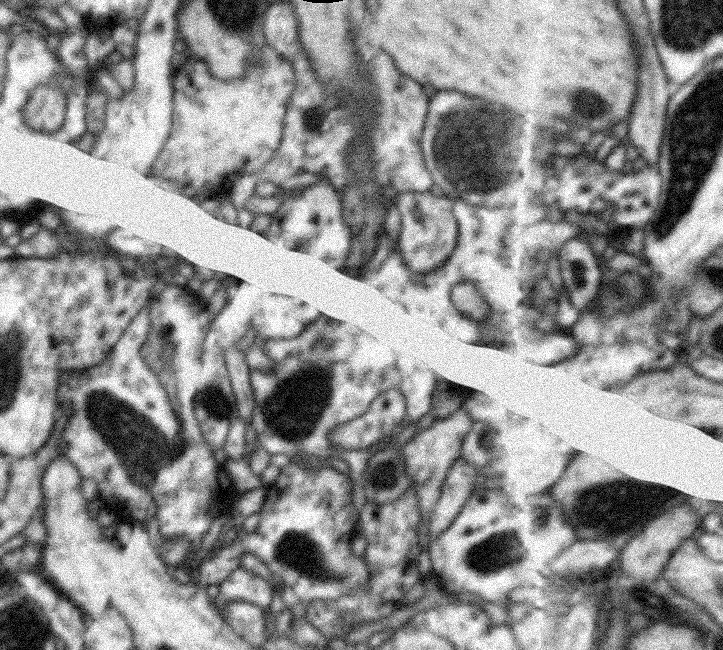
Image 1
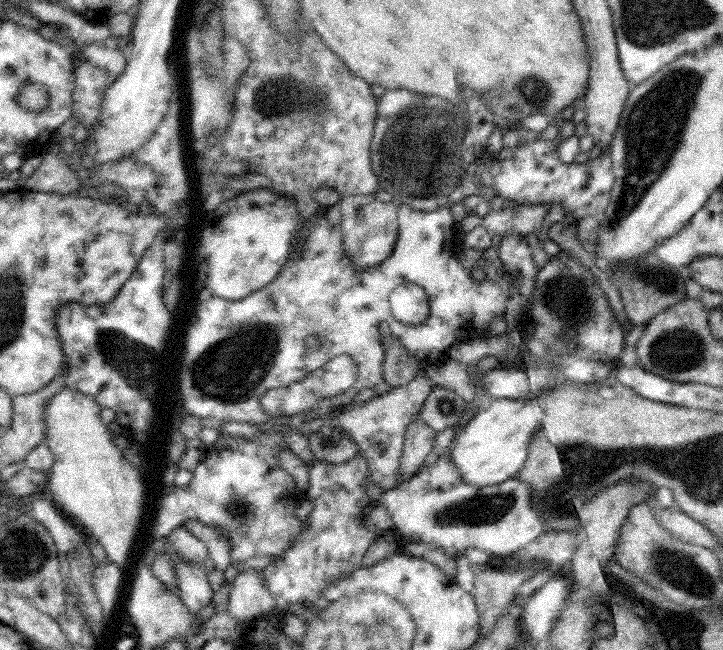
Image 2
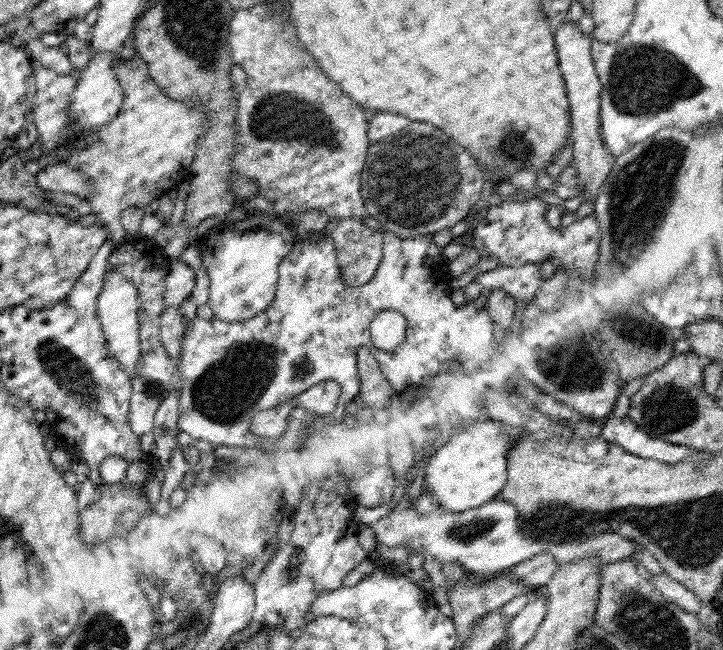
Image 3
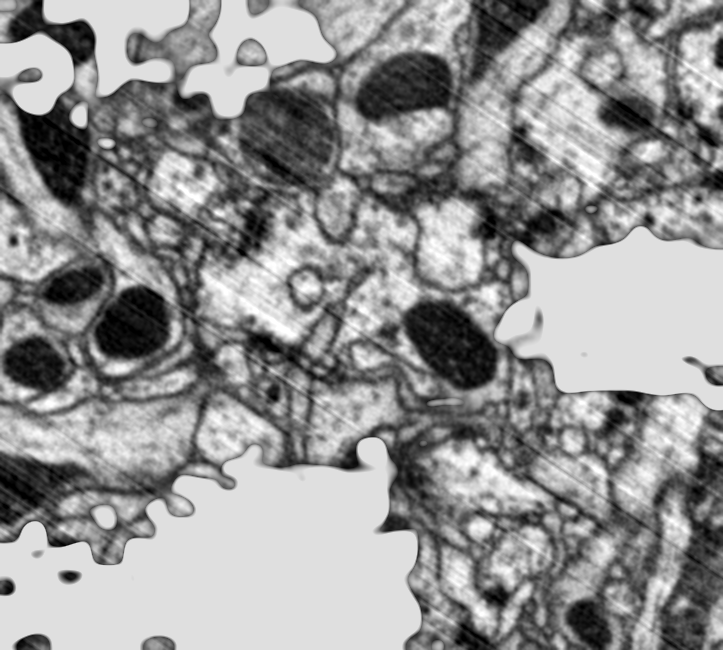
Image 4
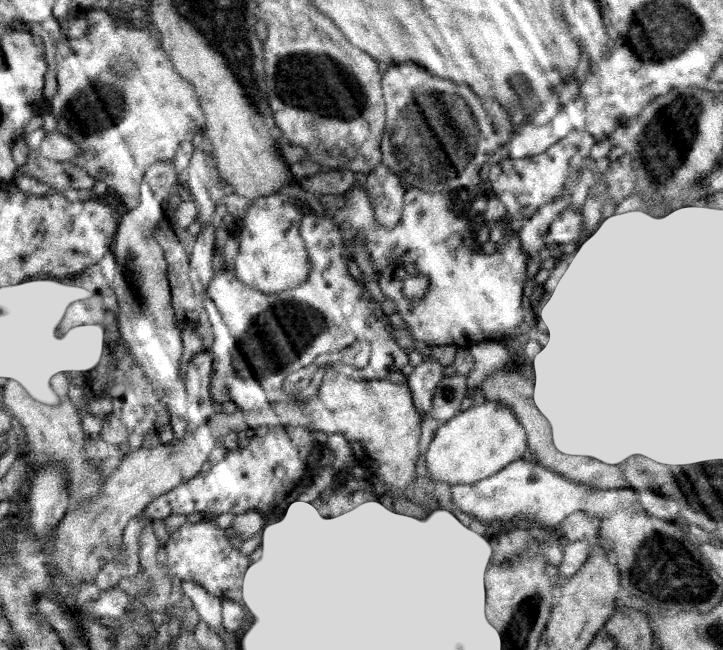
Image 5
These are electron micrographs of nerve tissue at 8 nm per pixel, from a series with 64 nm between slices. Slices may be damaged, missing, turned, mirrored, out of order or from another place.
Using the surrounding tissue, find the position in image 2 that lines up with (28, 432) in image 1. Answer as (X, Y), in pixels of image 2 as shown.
(36, 365)

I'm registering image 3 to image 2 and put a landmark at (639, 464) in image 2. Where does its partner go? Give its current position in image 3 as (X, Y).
(624, 523)

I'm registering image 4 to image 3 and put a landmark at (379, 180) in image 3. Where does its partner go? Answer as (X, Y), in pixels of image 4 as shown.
(319, 140)

